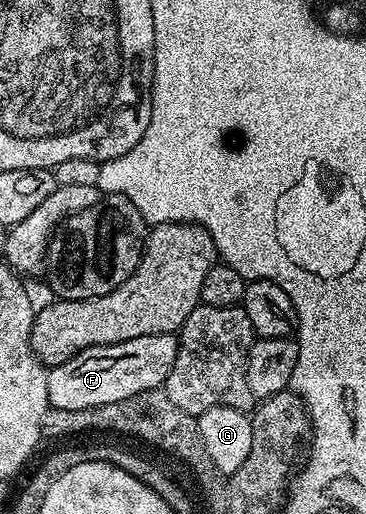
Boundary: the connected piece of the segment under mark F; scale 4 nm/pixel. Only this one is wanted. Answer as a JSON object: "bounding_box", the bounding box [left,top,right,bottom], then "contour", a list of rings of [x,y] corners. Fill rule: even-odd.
{"bounding_box":[48,334,178,410],"contour":[[[171,334],[135,337],[122,343],[88,347],[75,357],[48,368],[49,406],[65,410],[91,409],[160,388],[171,373],[171,365],[175,365],[178,346],[178,336]]]}

